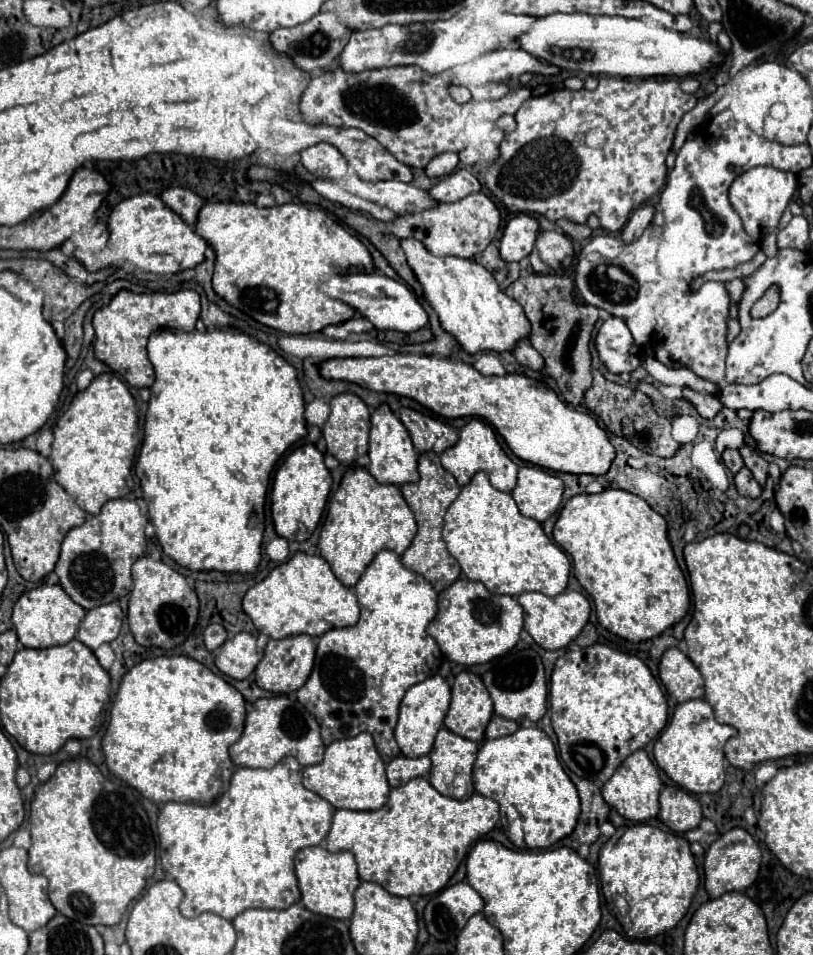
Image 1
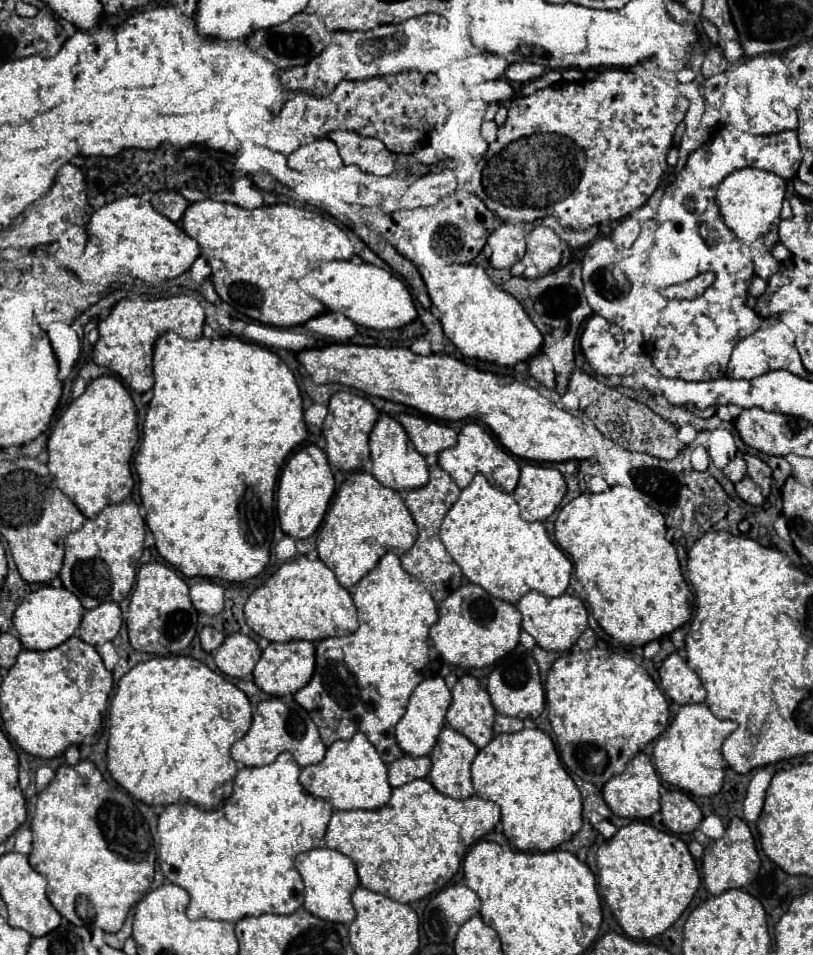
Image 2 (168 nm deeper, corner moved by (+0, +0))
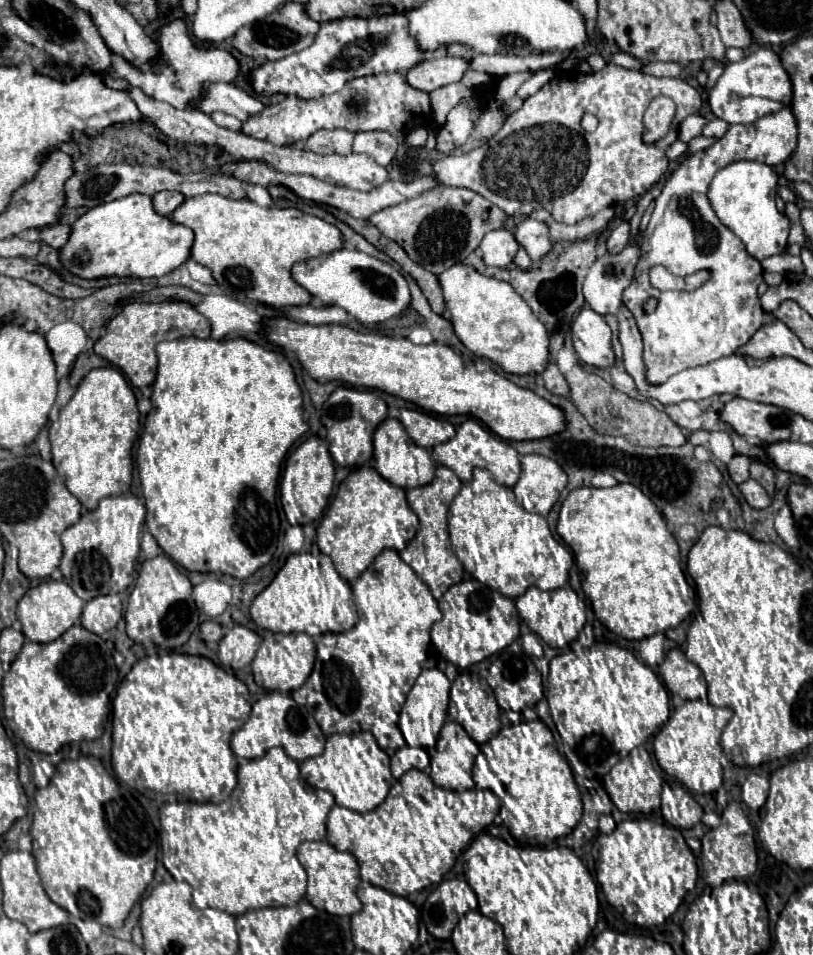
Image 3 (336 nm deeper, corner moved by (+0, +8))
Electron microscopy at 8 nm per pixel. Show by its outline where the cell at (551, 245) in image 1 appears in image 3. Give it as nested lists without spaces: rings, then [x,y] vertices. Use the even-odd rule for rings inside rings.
[[[524,218],[516,226],[514,236],[516,236],[518,244],[526,248],[526,252],[530,254],[530,258],[534,262],[544,258],[554,248],[554,244],[552,244],[552,240],[548,236],[548,226],[544,222],[532,220],[532,218]]]

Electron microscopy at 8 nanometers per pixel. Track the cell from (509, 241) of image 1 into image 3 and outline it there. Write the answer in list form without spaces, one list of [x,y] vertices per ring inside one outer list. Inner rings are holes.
[[[506,228],[488,232],[480,244],[480,252],[482,252],[486,266],[500,266],[500,268],[512,264],[518,248],[520,246],[518,246],[514,234]]]

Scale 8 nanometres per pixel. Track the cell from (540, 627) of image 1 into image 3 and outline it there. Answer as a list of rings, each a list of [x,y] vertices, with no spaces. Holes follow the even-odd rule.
[[[532,586],[522,596],[518,596],[514,602],[516,602],[516,608],[518,608],[524,624],[532,632],[536,632],[550,648],[568,646],[572,640],[578,638],[578,632],[582,630],[582,626],[586,622],[586,604],[578,598],[578,594],[572,588],[558,588],[558,590],[544,592],[540,588]]]

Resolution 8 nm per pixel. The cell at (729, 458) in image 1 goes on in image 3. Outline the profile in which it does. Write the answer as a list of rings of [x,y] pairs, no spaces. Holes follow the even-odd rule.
[[[736,454],[730,462],[728,462],[728,472],[732,476],[732,480],[736,484],[740,484],[742,480],[748,480],[750,474],[748,474],[748,466],[750,466],[750,458],[748,456],[742,456],[742,454]]]

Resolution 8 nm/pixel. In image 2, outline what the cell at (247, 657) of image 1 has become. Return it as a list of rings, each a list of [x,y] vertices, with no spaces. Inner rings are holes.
[[[230,634],[224,644],[214,652],[214,662],[220,672],[232,678],[246,678],[254,664],[260,660],[262,650],[258,648],[256,640],[246,634]]]

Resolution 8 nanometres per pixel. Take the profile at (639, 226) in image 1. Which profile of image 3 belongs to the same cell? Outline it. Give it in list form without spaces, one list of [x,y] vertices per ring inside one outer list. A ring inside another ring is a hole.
[[[624,220],[624,222],[620,222],[614,230],[612,230],[612,234],[610,234],[610,238],[608,238],[608,242],[606,242],[606,246],[608,246],[608,252],[620,252],[626,244],[628,244],[628,238],[630,238],[630,224]]]

